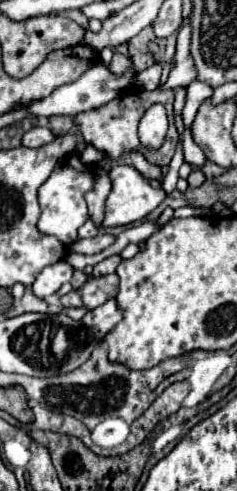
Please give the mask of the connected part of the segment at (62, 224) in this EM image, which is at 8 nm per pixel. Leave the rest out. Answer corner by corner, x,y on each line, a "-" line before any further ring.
67,154
61,158
51,172
51,176
41,184
37,192
37,200
41,206
41,218
37,222
37,230
41,234
51,234
59,238
65,246
71,246
77,240
77,230
87,222
87,202
85,192
93,188
97,178
95,168
85,166
77,154

